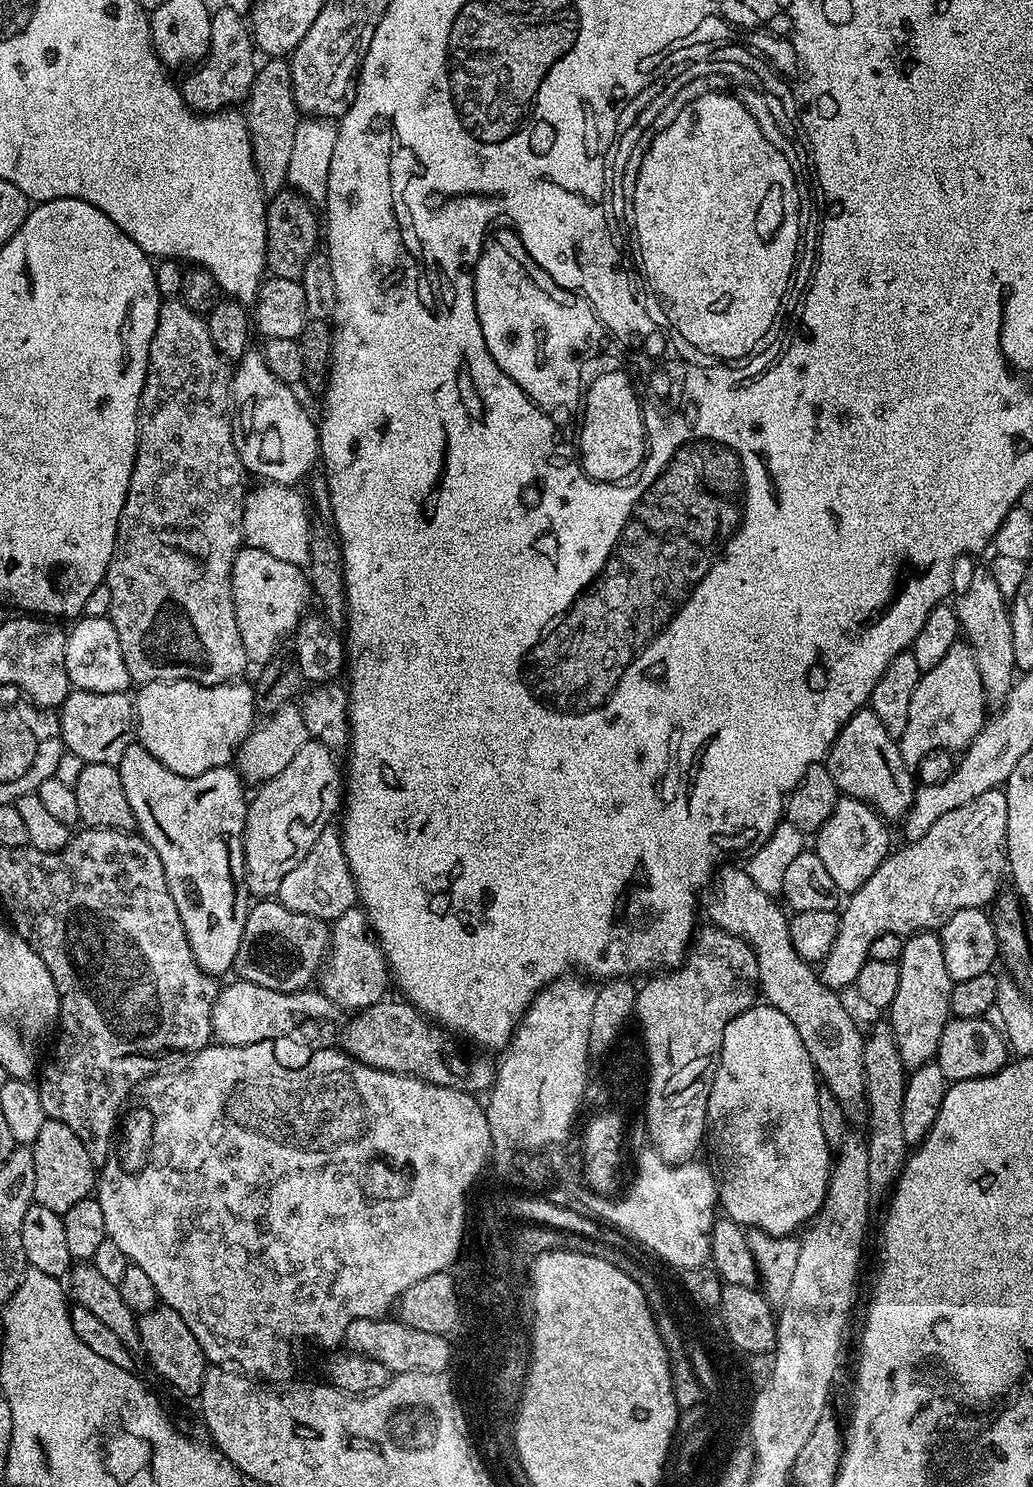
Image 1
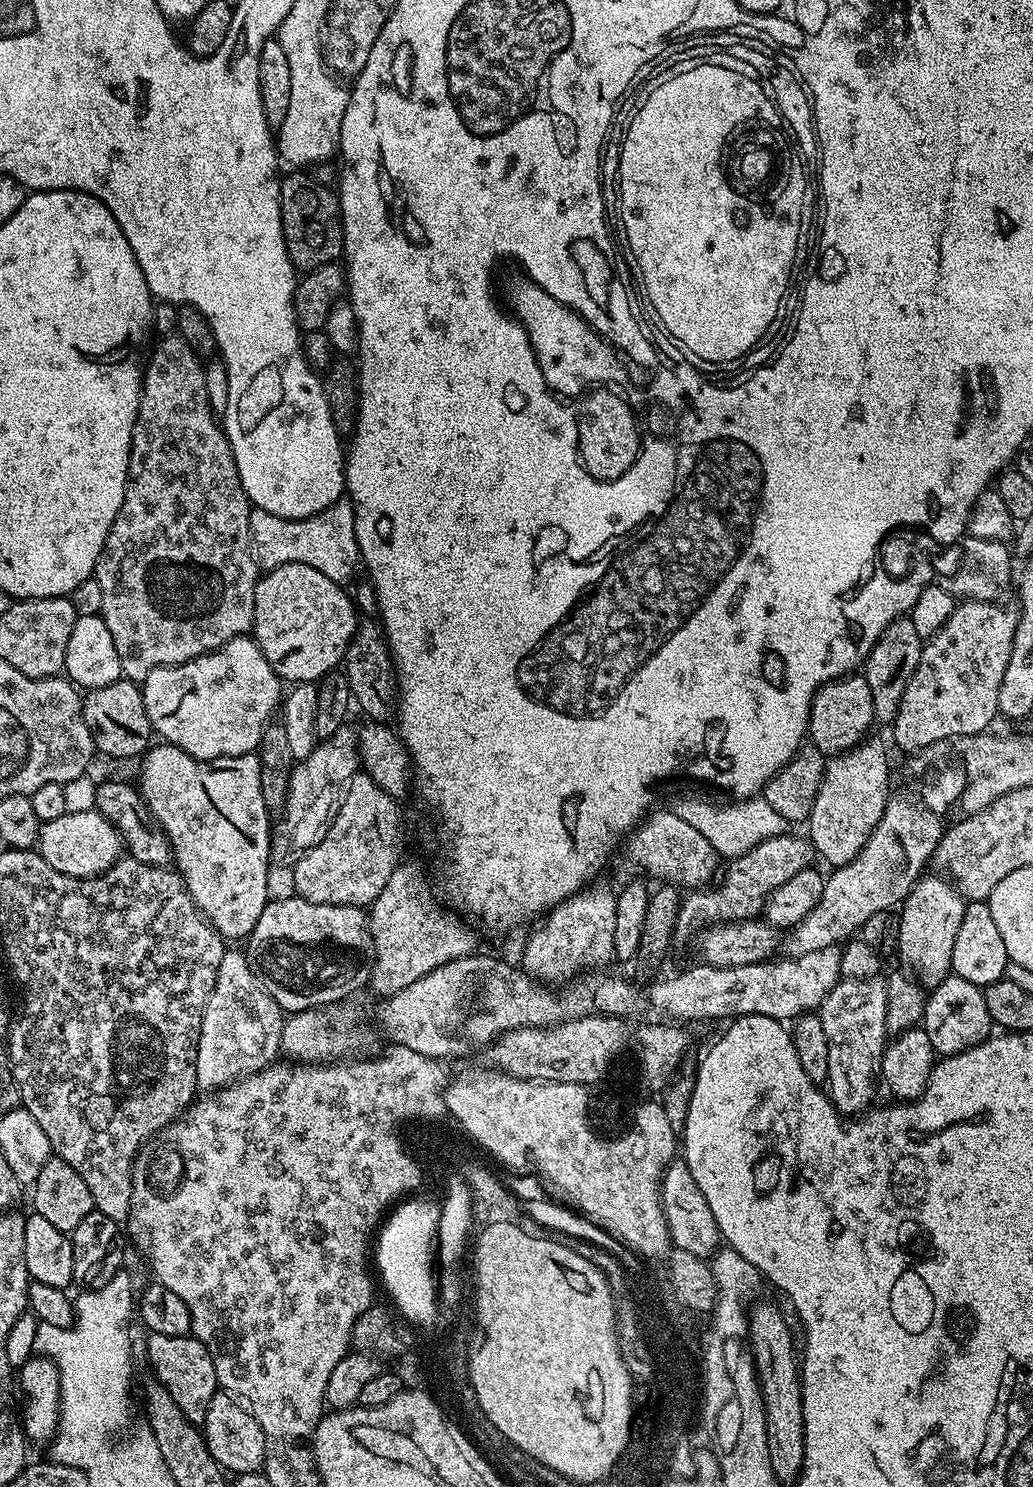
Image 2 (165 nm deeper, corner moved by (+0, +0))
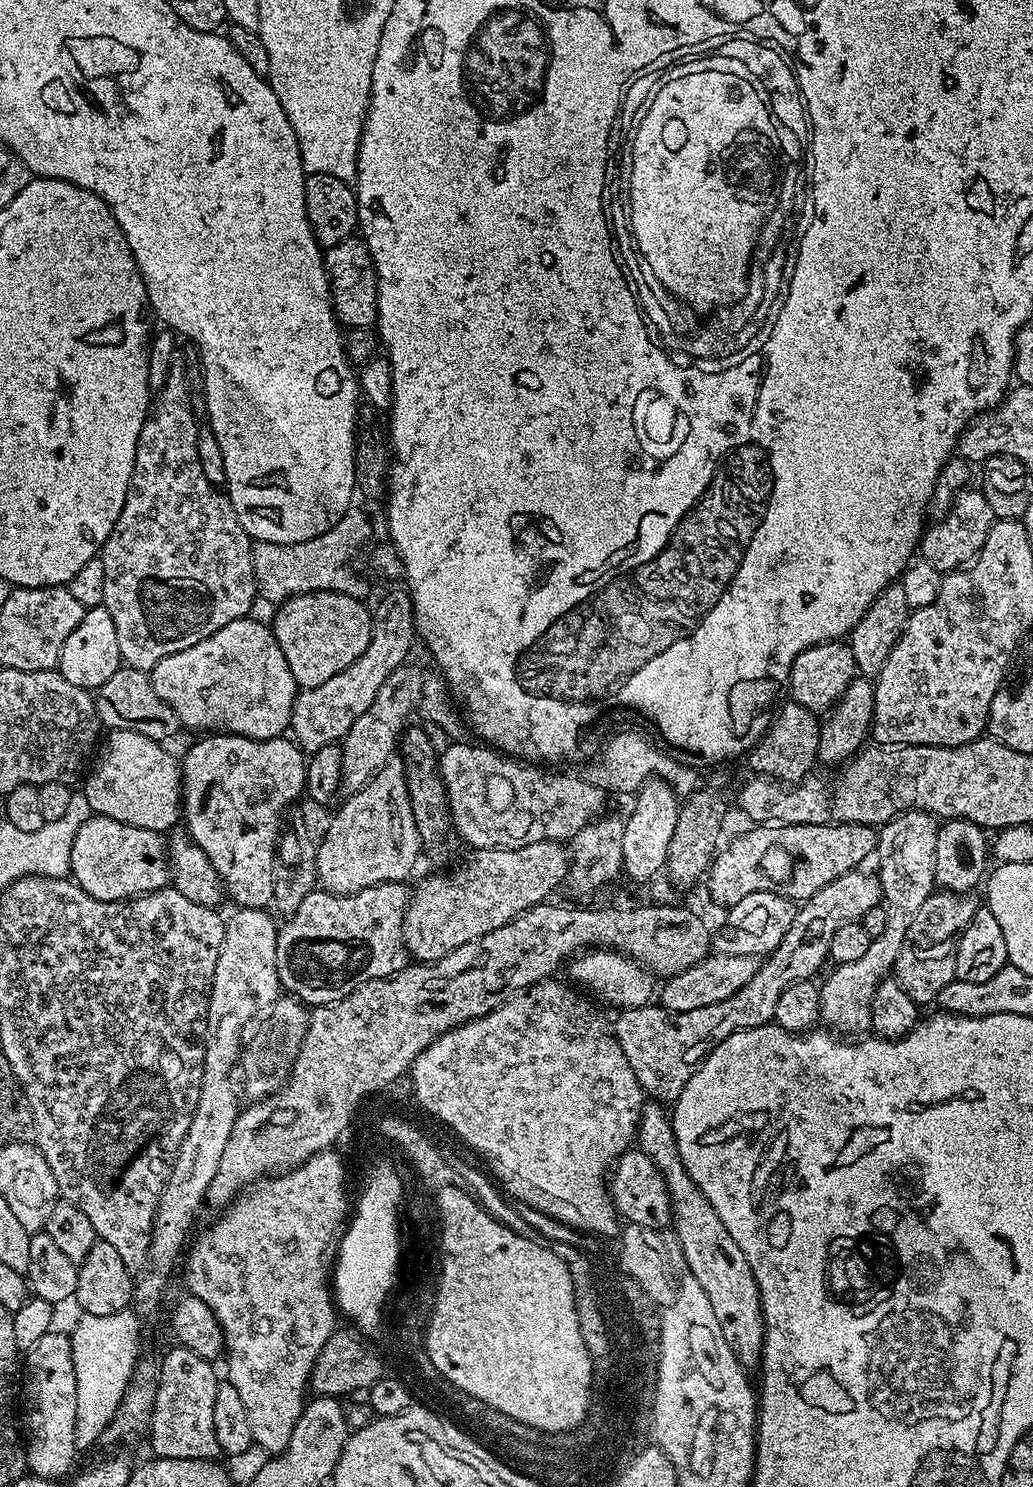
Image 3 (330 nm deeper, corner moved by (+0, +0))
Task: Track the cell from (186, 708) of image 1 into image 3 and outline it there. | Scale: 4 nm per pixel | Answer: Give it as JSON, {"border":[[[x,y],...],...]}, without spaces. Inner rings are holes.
{"border":[[[245,618],[230,622],[230,626],[222,626],[222,630],[214,630],[214,634],[210,634],[210,638],[202,638],[202,642],[198,642],[198,646],[190,646],[190,650],[178,650],[178,654],[170,654],[166,658],[162,658],[162,662],[158,662],[158,666],[152,668],[150,673],[152,685],[158,698],[165,700],[174,709],[185,729],[201,728],[201,733],[204,734],[235,734],[249,736],[251,740],[273,740],[275,736],[284,736],[289,731],[292,722],[292,707],[298,691],[294,682],[294,674],[290,674],[290,666],[286,666],[286,658],[274,638],[271,627],[265,621],[263,624],[260,620],[252,619]]]}

